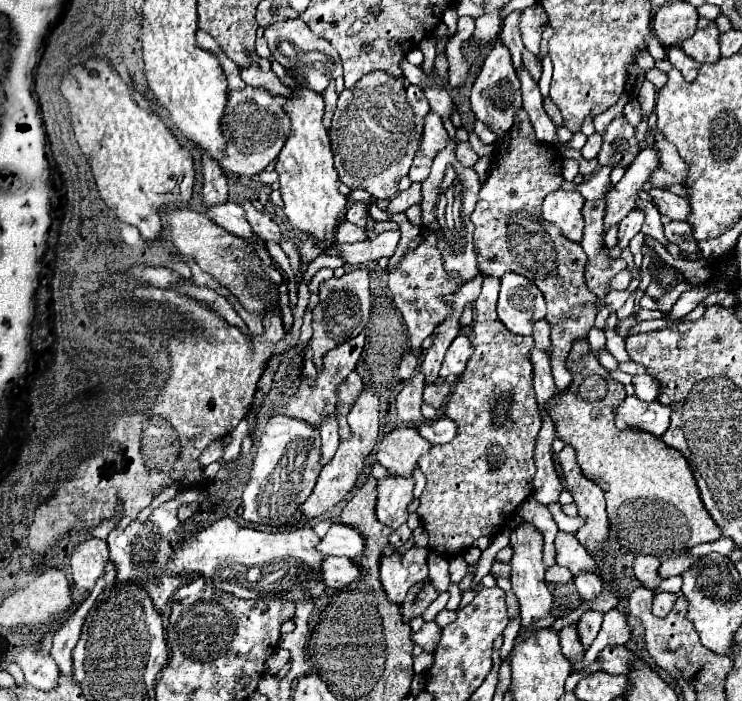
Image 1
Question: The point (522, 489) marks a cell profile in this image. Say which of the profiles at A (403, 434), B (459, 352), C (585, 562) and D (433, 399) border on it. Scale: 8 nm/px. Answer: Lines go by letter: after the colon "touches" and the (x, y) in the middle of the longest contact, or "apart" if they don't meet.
A: touches (422, 455)
B: touches (469, 356)
C: apart
D: touches (447, 396)

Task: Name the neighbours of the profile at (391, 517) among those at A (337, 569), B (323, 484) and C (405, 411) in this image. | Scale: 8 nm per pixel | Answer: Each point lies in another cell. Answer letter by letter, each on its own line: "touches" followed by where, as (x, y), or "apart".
A: apart
B: apart
C: apart

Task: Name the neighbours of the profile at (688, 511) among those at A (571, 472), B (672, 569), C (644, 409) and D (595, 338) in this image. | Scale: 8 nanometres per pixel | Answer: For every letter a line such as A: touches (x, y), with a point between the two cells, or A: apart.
A: touches (591, 481)
B: touches (674, 556)
C: touches (630, 428)
D: touches (589, 345)

